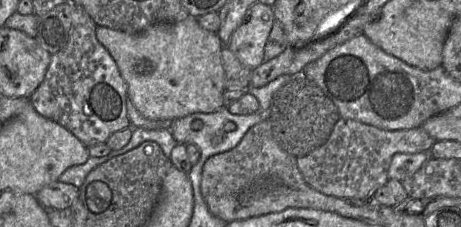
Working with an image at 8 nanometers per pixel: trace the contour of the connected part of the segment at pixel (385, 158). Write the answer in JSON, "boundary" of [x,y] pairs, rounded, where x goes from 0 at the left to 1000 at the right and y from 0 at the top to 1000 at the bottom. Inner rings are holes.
{"boundary":[[[733,480],[729,507],[733,520],[718,551],[707,612],[670,674],[644,692],[644,731],[664,806],[705,859],[796,877],[807,846],[844,793],[842,744],[857,678],[928,670],[946,626],[913,555],[879,573],[831,573],[766,524],[744,520]]]}

